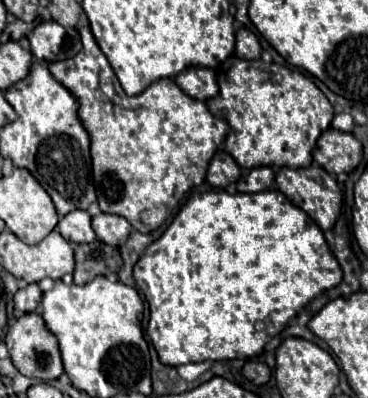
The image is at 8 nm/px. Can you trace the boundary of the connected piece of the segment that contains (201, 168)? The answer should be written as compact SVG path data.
M82 29L80 33L84 49L72 59L50 61L48 69L80 103L78 113L92 139L92 177L100 209L104 213L126 217L128 223L140 233L150 233L158 229L170 215L176 213L184 195L192 187L204 181L212 155L226 139L230 127L222 119L216 119L202 101L188 97L172 79L160 79L136 97L126 95L106 55L100 51L94 35L88 35Z

